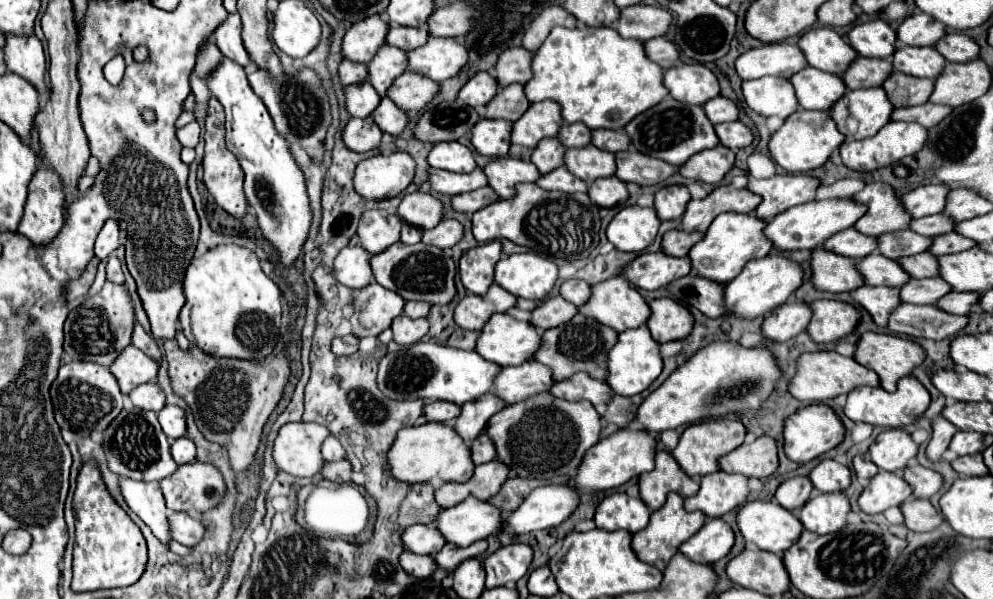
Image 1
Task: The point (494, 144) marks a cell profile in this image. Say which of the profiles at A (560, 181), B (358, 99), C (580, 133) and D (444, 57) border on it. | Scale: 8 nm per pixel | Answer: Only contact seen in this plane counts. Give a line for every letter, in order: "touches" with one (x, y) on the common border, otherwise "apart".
A: apart
B: apart
C: apart
D: apart

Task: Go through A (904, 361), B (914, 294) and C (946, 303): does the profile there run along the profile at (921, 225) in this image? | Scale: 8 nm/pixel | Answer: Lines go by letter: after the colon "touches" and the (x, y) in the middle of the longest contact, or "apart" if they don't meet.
A: apart
B: apart
C: apart

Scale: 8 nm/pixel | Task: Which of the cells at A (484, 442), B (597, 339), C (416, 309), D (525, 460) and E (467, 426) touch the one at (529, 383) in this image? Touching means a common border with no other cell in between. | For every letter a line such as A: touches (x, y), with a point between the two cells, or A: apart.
A: apart
B: touches (546, 366)
C: apart
D: touches (526, 397)
E: touches (497, 398)

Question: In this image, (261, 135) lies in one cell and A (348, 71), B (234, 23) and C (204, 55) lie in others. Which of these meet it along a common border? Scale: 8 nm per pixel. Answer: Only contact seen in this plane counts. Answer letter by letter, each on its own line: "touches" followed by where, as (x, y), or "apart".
A: apart
B: touches (233, 60)
C: touches (213, 68)

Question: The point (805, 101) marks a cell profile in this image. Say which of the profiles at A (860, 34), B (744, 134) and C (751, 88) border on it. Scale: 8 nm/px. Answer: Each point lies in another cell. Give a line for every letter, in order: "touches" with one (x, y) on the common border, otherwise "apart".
A: apart
B: apart
C: touches (794, 92)

